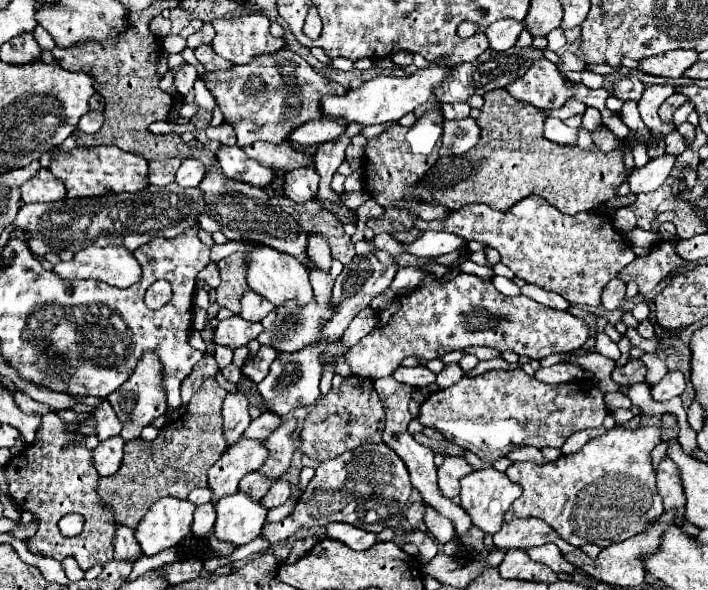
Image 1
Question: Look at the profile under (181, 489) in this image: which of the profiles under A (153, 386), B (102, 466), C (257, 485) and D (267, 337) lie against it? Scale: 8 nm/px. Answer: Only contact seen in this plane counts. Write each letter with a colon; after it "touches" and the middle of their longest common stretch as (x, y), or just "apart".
A: touches (132, 439)
B: touches (120, 463)
C: apart
D: apart

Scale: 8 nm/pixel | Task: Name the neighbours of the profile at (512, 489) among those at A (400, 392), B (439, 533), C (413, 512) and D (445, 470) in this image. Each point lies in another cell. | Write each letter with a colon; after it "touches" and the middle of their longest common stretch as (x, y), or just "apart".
A: touches (467, 514)
B: apart
C: apart
D: touches (460, 479)

